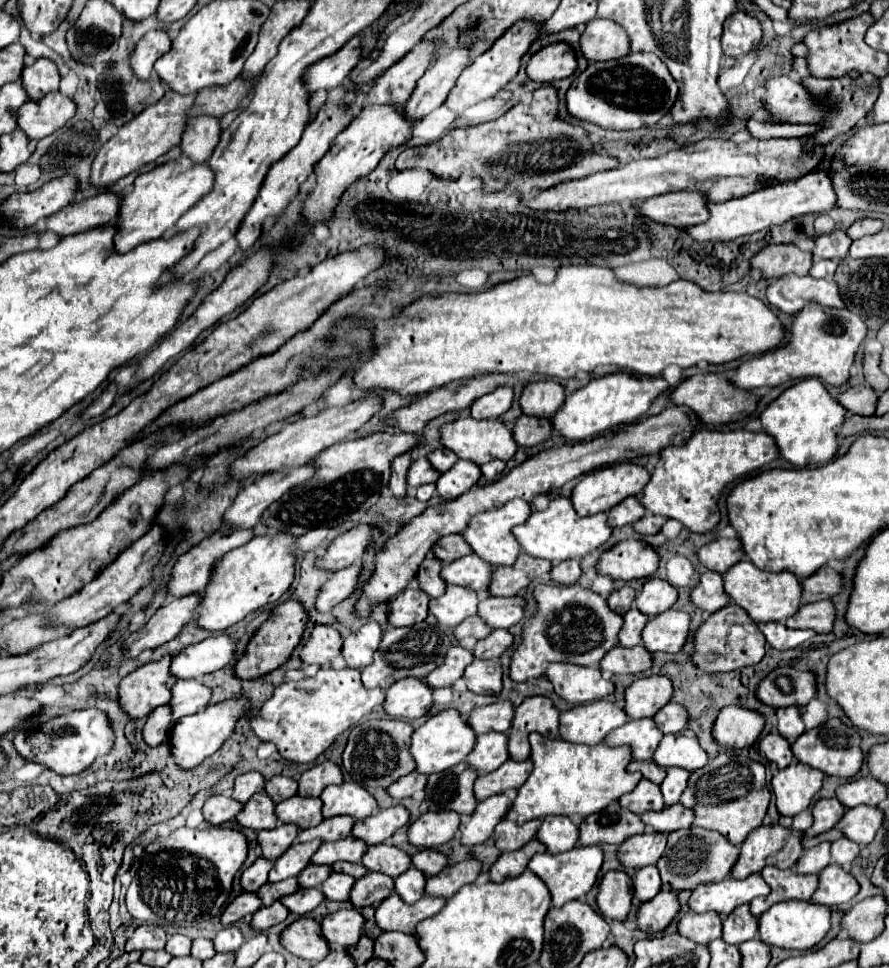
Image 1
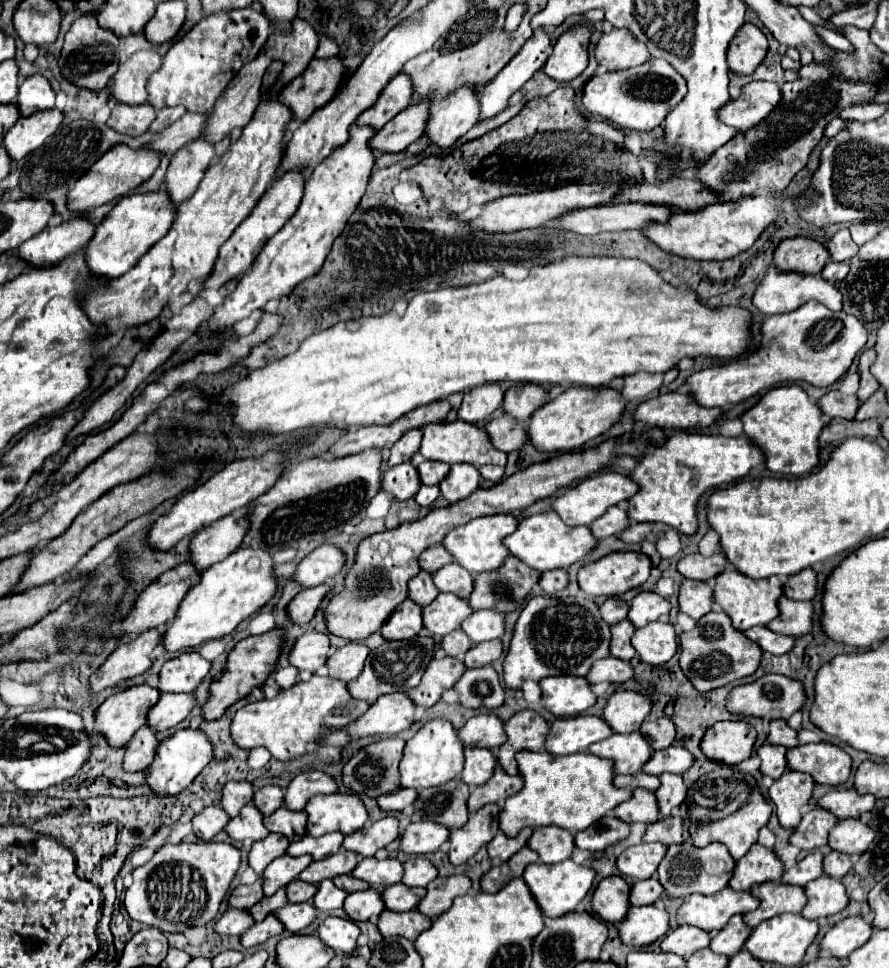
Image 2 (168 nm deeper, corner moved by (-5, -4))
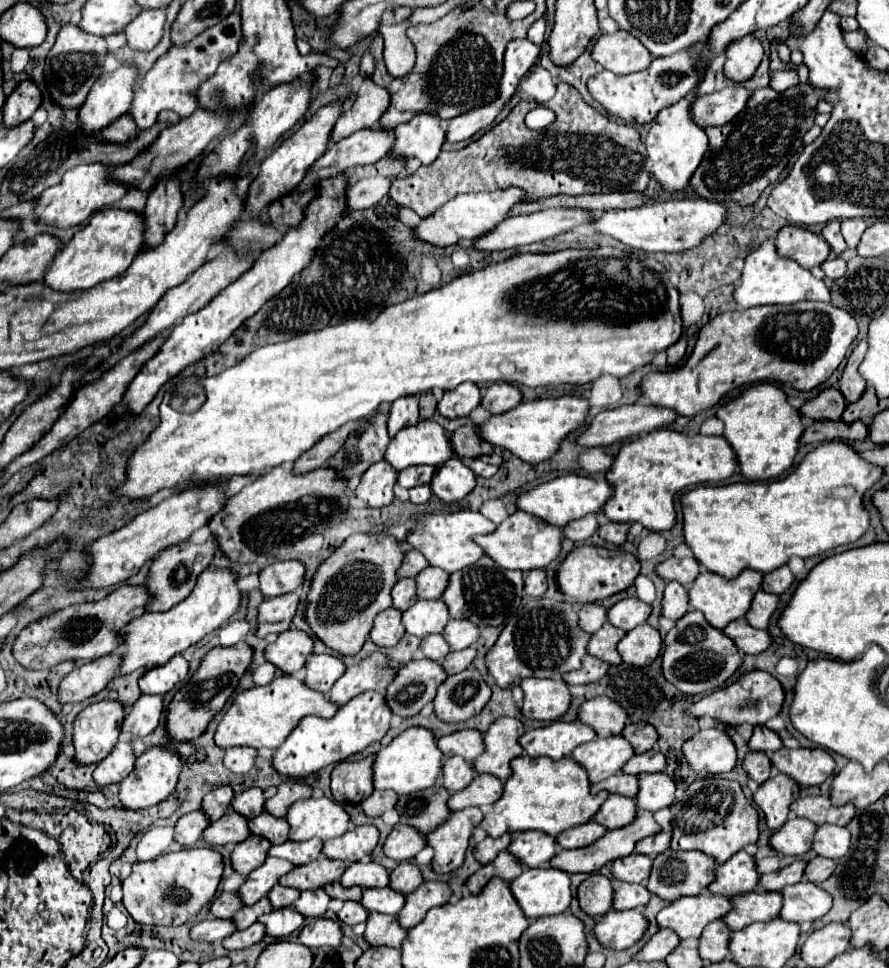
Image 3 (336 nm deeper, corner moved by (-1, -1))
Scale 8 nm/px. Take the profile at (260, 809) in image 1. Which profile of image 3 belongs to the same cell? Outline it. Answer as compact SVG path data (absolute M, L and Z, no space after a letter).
M229 810L203 832L203 838L209 844L229 844L229 842L237 844L237 842L243 842L251 836L247 822L249 820L245 820L245 816Z

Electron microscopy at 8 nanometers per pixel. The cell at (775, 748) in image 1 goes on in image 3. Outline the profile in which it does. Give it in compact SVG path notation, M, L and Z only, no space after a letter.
M749 752L743 760L743 768L747 770L749 778L763 784L771 776L771 760L765 752Z

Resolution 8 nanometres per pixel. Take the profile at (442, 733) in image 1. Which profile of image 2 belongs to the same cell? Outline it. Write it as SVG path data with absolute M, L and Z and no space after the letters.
M433 719L425 723L403 747L403 759L399 763L401 787L413 787L417 791L427 787L439 787L455 777L459 777L463 767L463 747L461 739L457 739L457 731L449 721Z

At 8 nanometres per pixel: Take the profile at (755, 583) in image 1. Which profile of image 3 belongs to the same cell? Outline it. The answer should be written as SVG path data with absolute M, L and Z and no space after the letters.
M703 570L697 576L697 580L693 582L693 586L689 588L689 604L691 604L691 608L701 610L705 614L707 622L721 630L721 628L725 628L725 624L745 618L745 614L751 608L753 596L761 590L761 584L763 584L763 574L755 572L755 570L745 570L733 580L727 580L727 578L717 576L709 570Z

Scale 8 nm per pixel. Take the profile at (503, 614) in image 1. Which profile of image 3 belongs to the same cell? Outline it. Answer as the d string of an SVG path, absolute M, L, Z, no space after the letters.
M449 620L443 636L453 650L463 650L479 640L479 628L477 624L469 624L469 620Z

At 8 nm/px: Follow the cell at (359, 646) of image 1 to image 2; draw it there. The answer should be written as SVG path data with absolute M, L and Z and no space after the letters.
M347 643L345 647L335 649L327 657L329 677L345 683L353 681L361 673L367 655L369 655L369 649L363 643Z

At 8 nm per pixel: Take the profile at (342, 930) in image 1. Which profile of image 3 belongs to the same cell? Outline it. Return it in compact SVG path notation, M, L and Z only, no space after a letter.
M317 918L313 922L307 922L299 934L299 942L309 948L341 946L341 938L343 938L341 922L329 918Z

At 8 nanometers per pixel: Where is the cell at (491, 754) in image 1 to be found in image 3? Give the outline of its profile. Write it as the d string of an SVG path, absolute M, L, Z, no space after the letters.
M461 756L445 758L445 764L443 764L443 786L449 792L457 792L457 790L469 786L469 782L475 776L477 776L477 772L475 772L471 762L461 760Z

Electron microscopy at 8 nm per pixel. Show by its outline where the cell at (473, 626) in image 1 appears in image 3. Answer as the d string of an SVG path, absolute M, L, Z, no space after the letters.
M433 634L433 636L423 638L423 642L421 642L421 652L423 652L429 660L441 662L441 660L451 652L451 648L449 648L449 644L445 644L445 640L443 640L441 634Z

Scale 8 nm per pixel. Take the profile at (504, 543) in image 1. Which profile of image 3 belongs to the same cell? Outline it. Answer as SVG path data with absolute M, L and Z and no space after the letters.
M461 510L461 512L453 512L453 514L429 514L419 518L419 526L413 528L413 532L407 536L407 542L417 548L431 566L439 566L443 570L447 570L449 574L467 568L469 564L475 564L485 552L481 552L481 546L475 544L473 536L477 534L489 534L493 532L497 526L487 520L481 512L473 512L473 510Z

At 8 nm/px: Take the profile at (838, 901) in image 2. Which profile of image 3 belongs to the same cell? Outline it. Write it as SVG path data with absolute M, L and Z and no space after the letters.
M801 880L783 890L783 908L781 918L791 922L813 922L825 916L833 906L829 892L821 890L819 884L811 884L809 880Z

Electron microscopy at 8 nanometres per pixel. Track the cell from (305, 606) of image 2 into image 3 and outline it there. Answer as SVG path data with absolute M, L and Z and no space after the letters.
M295 592L291 594L281 594L275 598L267 598L259 606L259 628L257 636L267 636L267 634L279 634L289 630L291 620L295 618L299 606L299 596Z

